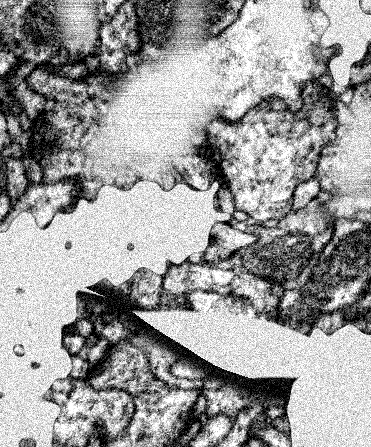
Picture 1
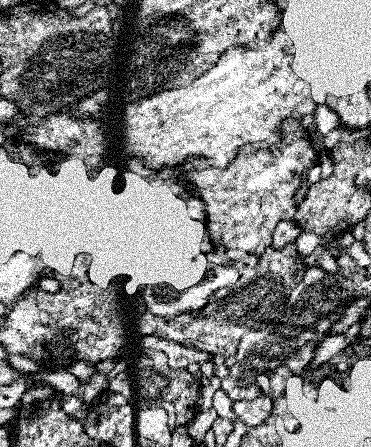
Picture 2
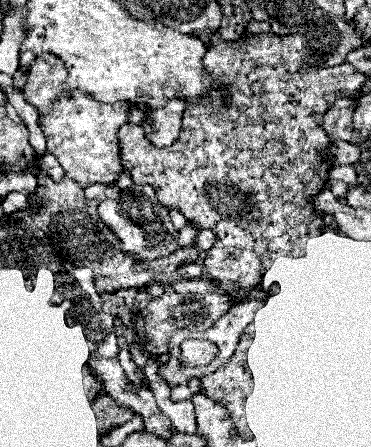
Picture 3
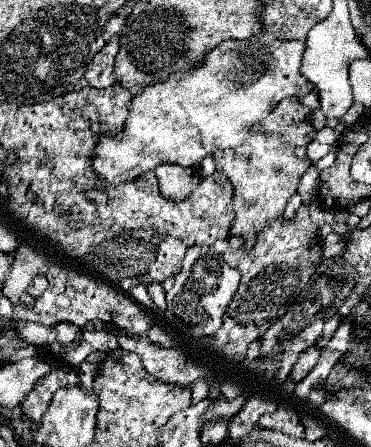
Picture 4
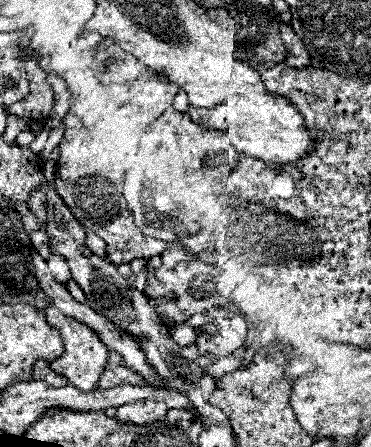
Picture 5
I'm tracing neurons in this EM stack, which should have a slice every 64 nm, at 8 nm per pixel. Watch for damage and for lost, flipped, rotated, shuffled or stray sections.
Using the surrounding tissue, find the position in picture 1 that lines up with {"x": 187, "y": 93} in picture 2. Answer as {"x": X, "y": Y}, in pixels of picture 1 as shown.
{"x": 212, "y": 49}

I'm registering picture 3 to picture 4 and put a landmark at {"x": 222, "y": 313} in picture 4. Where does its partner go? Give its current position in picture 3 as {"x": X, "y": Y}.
{"x": 116, "y": 243}

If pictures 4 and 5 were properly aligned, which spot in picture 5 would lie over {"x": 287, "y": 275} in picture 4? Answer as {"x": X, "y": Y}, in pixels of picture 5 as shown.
{"x": 80, "y": 185}

